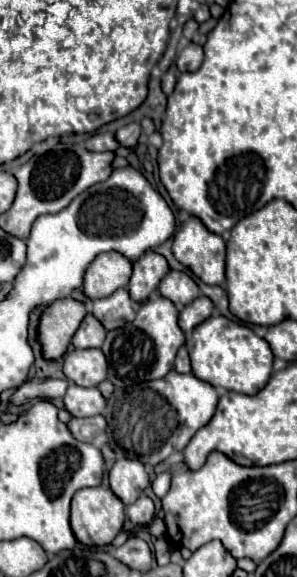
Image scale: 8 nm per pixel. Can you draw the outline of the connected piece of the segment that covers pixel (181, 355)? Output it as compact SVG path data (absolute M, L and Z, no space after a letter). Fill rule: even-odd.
M182 346L178 350L178 356L176 356L176 366L174 366L176 372L180 374L188 374L190 372L190 360L188 360L188 352L186 352L186 346Z

